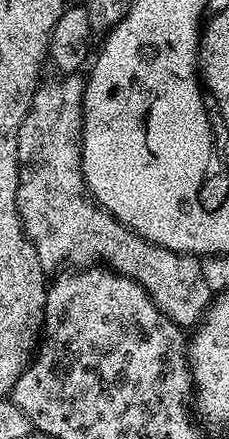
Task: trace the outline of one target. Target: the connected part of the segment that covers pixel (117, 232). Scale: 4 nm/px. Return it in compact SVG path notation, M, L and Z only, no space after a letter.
M64 74L61 75L59 78L60 80L52 80L49 82L44 82L41 83L40 87L36 89L36 93L34 94L34 102L30 106L30 110L26 114L26 118L22 122L22 126L18 130L18 154L16 157L18 158L18 162L20 163L20 185L18 186L18 190L16 191L16 205L18 206L18 214L20 215L20 221L22 222L22 226L24 227L24 232L25 234L30 238L30 242L34 246L34 250L38 254L38 258L42 262L42 266L44 267L45 270L52 270L52 268L59 269L61 266L59 264L64 264L67 262L68 259L71 258L73 260L73 265L76 266L96 266L96 265L104 265L112 269L114 272L120 272L122 275L124 275L126 278L130 278L134 282L138 282L138 286L142 286L143 288L146 289L146 291L150 294L150 298L154 301L154 303L158 306L158 310L162 310L162 314L166 314L168 318L173 320L175 324L179 324L181 328L185 330L192 330L195 329L196 325L199 324L200 320L204 316L204 311L208 309L208 305L211 304L212 298L213 298L213 293L210 290L210 286L206 286L206 278L202 278L202 266L200 265L200 260L197 259L195 256L188 256L185 252L171 252L170 250L166 250L162 246L158 246L154 242L150 242L146 238L142 238L135 232L134 230L130 230L123 224L122 222L118 222L118 218L114 218L105 210L105 208L100 207L99 204L96 203L95 200L93 200L92 196L88 192L88 188L86 185L84 185L84 175L82 174L82 126L84 125L84 80L81 79L79 75L76 74Z

